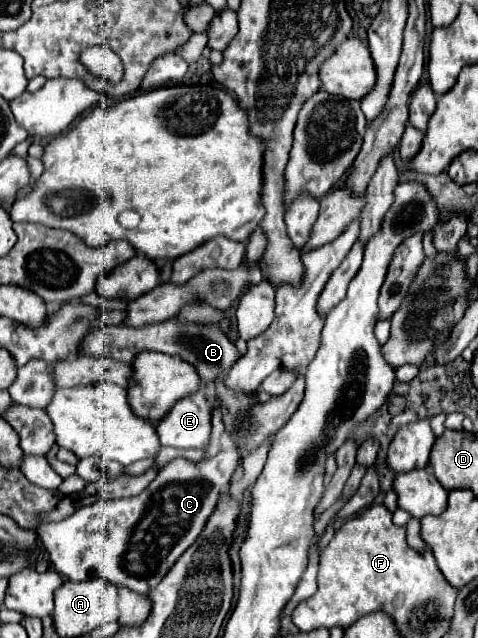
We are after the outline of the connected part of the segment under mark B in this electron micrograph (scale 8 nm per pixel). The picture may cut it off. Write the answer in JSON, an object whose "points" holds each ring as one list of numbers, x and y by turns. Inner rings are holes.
{"points":[[168,319,168,321,160,321,160,323,148,323,142,327,100,327,98,331,94,331,94,335,90,335,90,339,86,339,86,343,82,345,82,353,90,353,90,355,106,355,110,359,118,359,118,361,126,361,132,363,134,355,140,351,160,351,166,355,176,355,182,361,190,363,200,379,204,383,216,381,218,377,226,375,232,365,238,361,240,351,234,345,234,341,222,331,222,327,218,323,186,323,180,319]]}

